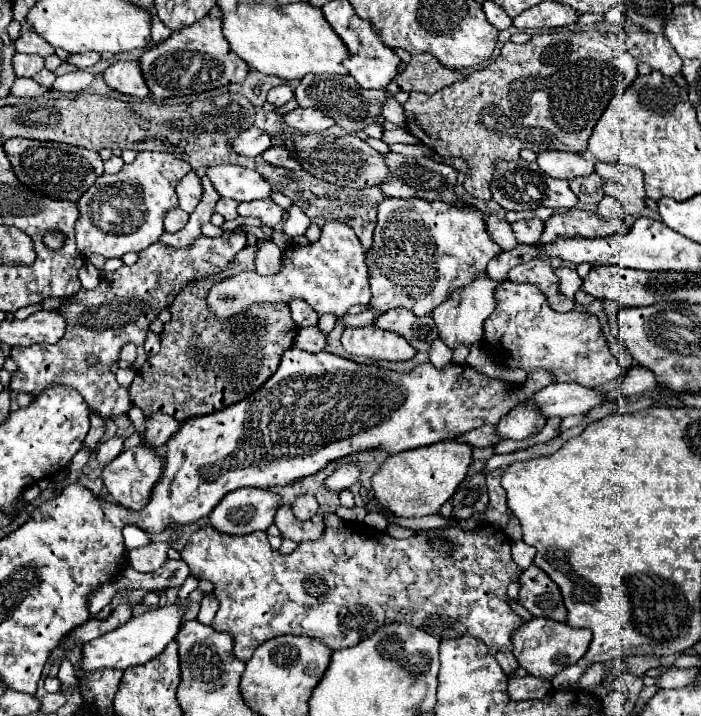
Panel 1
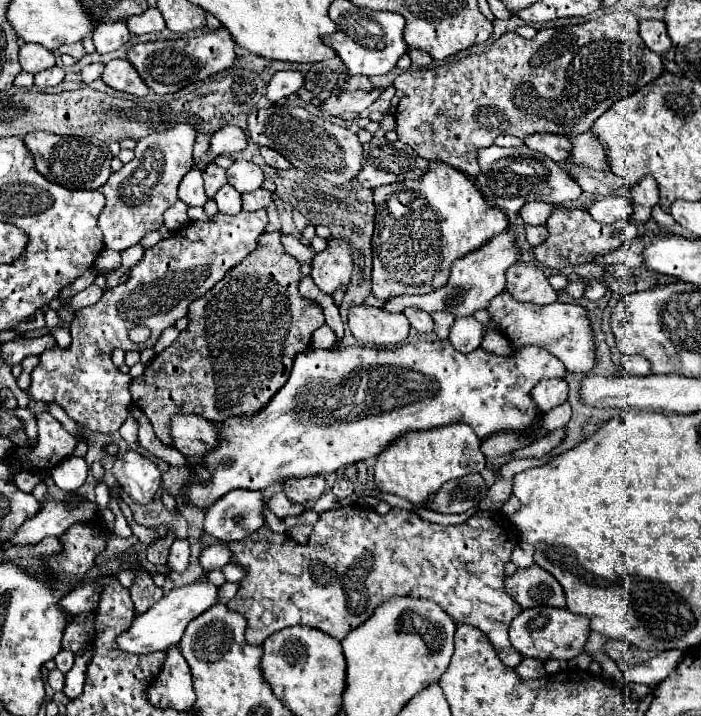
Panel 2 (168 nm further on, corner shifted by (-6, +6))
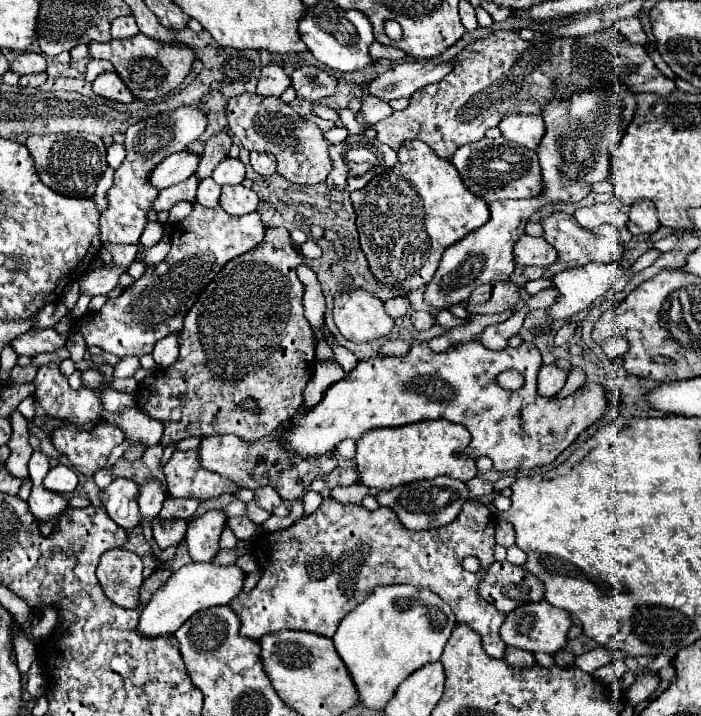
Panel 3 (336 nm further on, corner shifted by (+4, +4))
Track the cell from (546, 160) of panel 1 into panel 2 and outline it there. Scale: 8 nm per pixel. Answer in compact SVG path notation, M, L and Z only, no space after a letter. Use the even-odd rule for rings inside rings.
M528 134L524 138L524 144L540 154L546 154L556 164L566 162L572 150L570 140L566 136L556 136L556 134Z

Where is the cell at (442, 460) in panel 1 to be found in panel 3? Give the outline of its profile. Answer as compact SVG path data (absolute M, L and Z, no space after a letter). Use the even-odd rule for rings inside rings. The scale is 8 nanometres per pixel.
M424 420L398 428L376 428L356 442L356 466L360 480L376 492L392 490L416 480L432 480L442 474L468 482L478 474L474 458L466 454L468 444L468 430L462 424L448 420Z

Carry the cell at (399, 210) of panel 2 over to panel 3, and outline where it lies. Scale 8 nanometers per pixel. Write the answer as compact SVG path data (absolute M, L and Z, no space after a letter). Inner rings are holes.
M410 140L408 144L404 144L404 148L398 152L396 168L382 172L362 190L354 190L350 198L356 210L360 248L368 260L370 272L380 284L396 288L402 294L410 294L428 286L432 282L434 272L438 270L442 252L490 220L488 204L482 204L482 200L468 192L454 164L436 158L432 148L428 148L420 140Z

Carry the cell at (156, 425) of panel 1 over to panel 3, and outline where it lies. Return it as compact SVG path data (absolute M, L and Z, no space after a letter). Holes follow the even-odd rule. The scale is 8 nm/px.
M202 436L198 446L198 460L204 470L218 472L232 480L238 488L250 488L258 490L262 486L272 486L280 492L282 500L294 502L298 500L304 490L316 480L318 476L330 474L338 462L334 456L324 456L320 460L296 460L296 456L288 456L288 452L280 452L276 448L278 438L266 436L264 440L256 442L244 442L238 436Z

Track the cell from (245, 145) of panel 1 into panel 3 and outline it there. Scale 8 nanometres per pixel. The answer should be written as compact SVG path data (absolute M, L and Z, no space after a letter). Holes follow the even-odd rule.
M180 152L180 154L172 154L168 158L162 160L162 164L158 164L158 168L152 172L152 184L162 190L168 186L174 186L178 182L184 182L186 178L190 178L196 168L200 164L200 154L194 152Z

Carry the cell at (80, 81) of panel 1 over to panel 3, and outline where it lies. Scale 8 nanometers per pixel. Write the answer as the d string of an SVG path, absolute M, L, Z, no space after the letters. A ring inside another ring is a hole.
M90 60L88 66L86 66L86 76L84 76L84 78L86 78L88 82L92 82L96 74L102 74L102 72L106 72L106 70L114 70L112 64L108 64L106 60Z

